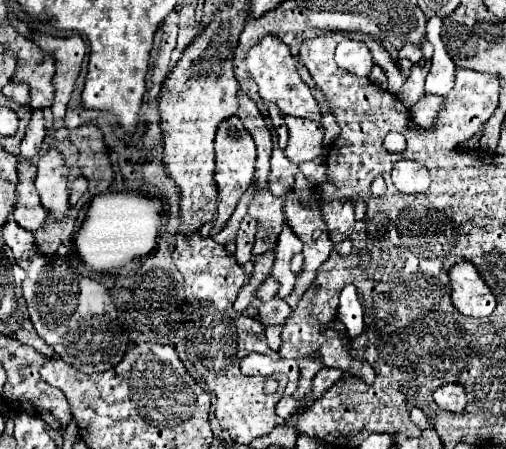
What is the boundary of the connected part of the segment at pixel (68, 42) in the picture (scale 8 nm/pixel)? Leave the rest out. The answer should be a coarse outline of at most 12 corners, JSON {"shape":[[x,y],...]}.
{"shape":[[38,34],[56,60],[54,120],[62,120],[86,44],[78,34]]}

